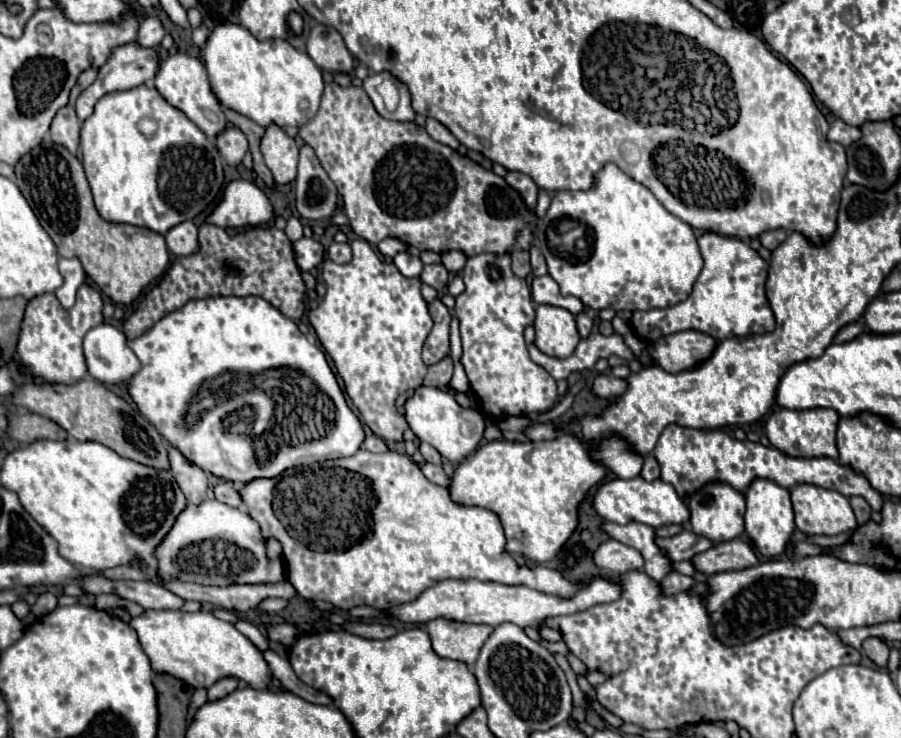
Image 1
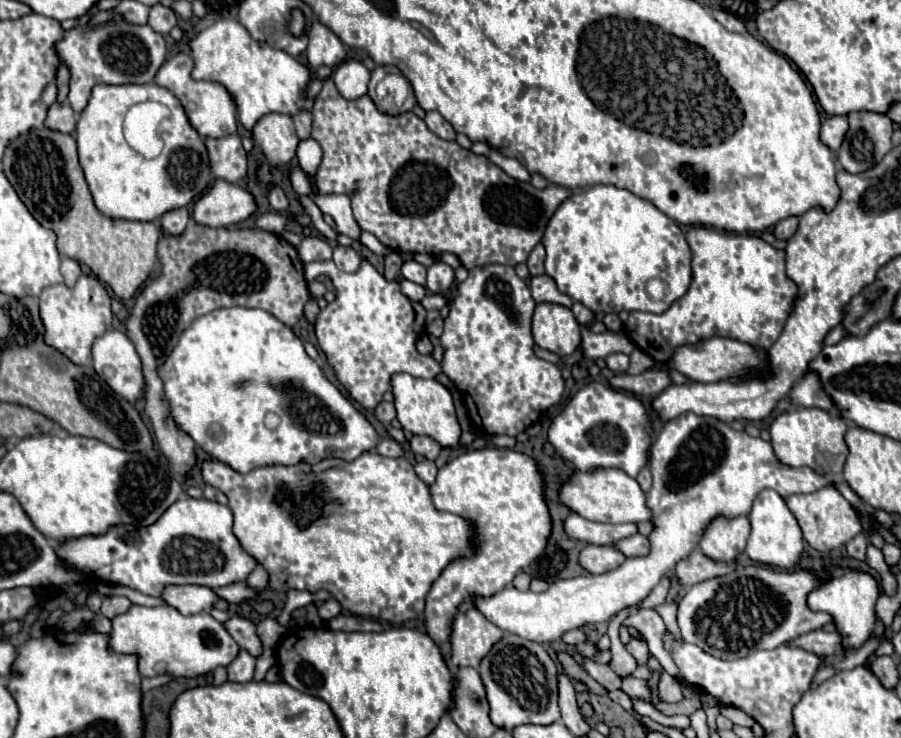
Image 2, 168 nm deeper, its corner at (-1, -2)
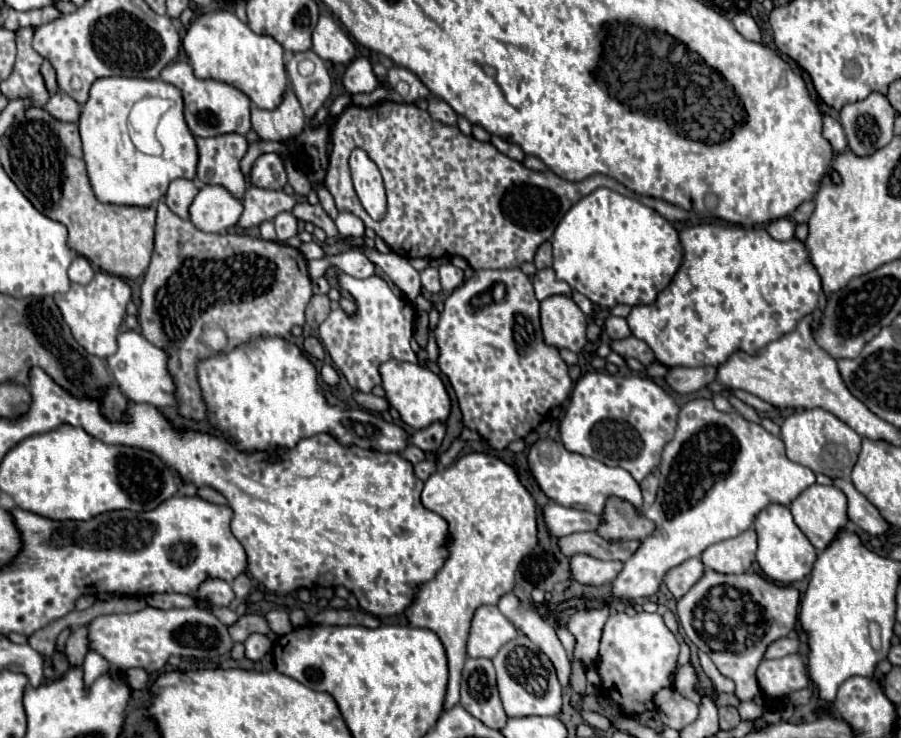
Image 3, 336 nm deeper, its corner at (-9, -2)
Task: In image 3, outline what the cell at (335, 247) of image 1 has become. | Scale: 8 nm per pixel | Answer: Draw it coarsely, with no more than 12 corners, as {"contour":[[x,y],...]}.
{"contour":[[357,249],[331,257],[343,273],[365,279],[375,265]]}

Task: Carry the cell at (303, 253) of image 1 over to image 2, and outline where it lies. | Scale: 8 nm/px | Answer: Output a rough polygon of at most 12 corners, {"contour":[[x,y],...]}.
{"contour":[[305,237],[297,247],[303,263],[331,259],[331,245]]}

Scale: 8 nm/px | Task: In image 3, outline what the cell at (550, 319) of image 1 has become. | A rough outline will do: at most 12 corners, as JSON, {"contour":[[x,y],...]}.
{"contour":[[571,297],[541,303],[547,345],[581,353],[587,319]]}

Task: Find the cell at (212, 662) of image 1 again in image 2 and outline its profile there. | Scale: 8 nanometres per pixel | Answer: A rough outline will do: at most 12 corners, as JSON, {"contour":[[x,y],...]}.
{"contour":[[131,605],[109,649],[139,673],[205,675],[239,645],[209,611]]}

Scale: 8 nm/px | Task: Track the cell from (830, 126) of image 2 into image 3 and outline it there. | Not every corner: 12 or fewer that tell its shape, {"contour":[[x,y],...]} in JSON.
{"contour":[[823,117],[823,137],[835,153],[847,149],[843,125]]}

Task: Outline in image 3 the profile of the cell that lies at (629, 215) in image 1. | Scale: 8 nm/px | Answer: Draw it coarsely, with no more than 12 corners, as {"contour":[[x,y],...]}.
{"contour":[[599,187],[553,233],[553,269],[599,307],[651,305],[683,263],[671,221]]}

